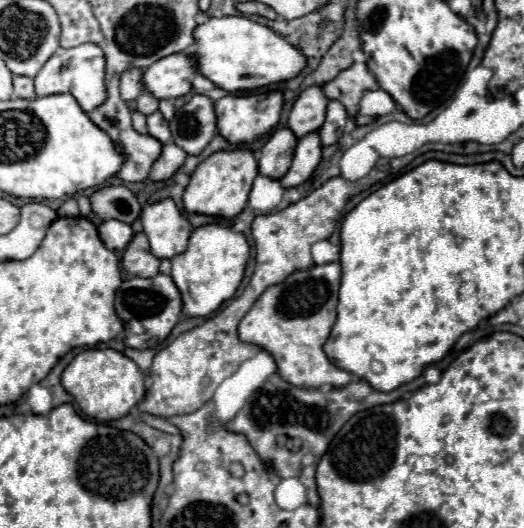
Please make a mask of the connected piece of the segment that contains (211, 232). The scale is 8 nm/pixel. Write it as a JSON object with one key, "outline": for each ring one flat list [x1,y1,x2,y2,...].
{"outline":[[206,223,192,231,188,249,172,257,172,279,182,293,182,313,188,317,208,317,224,301,232,299,246,271,250,257,250,245,242,233,232,231,226,225]]}

